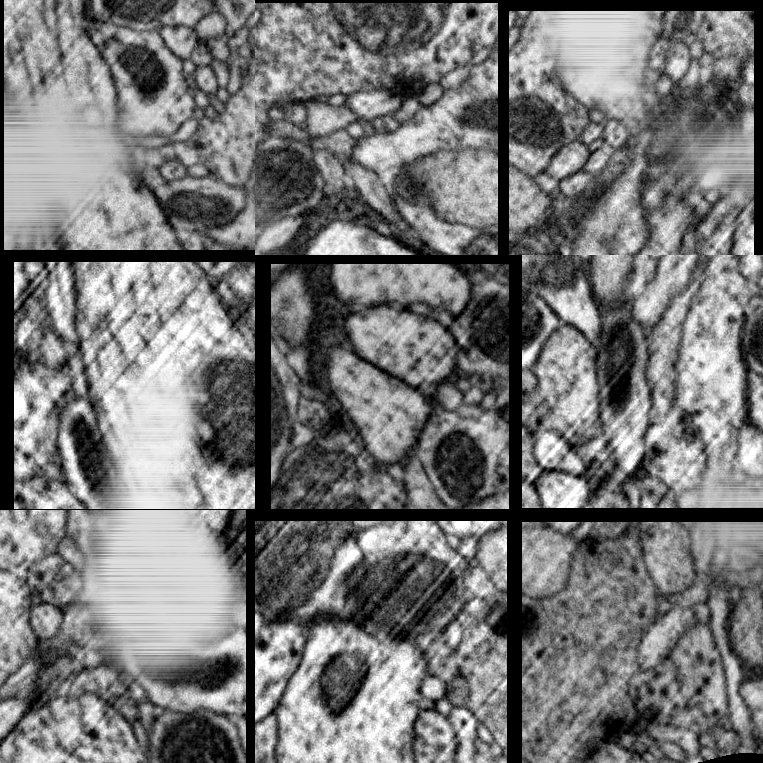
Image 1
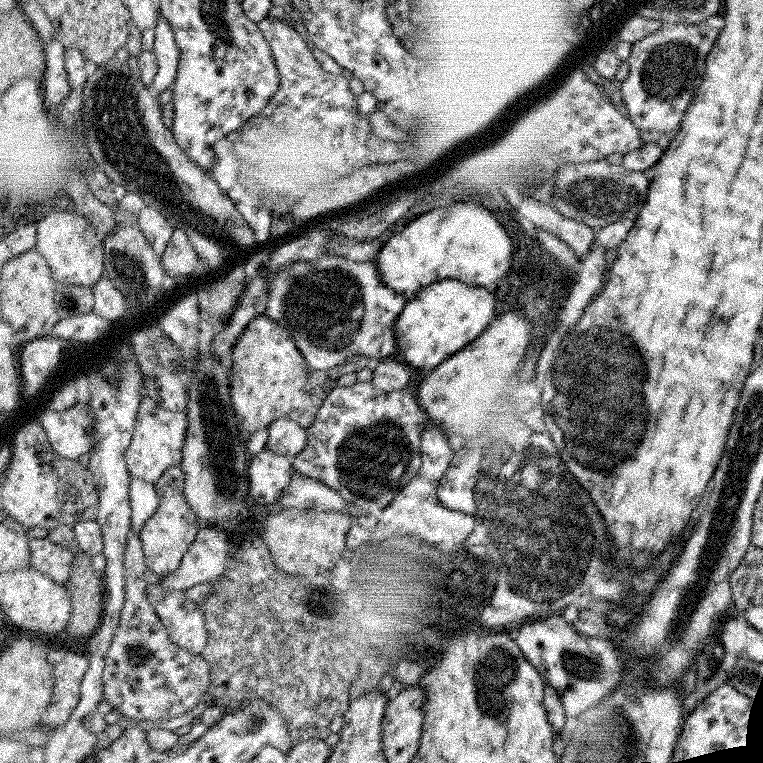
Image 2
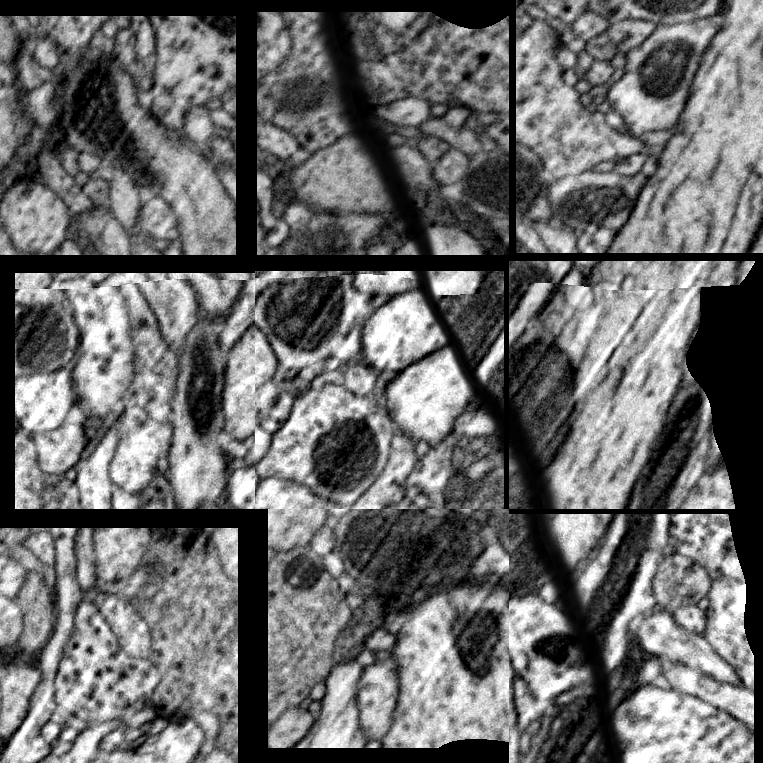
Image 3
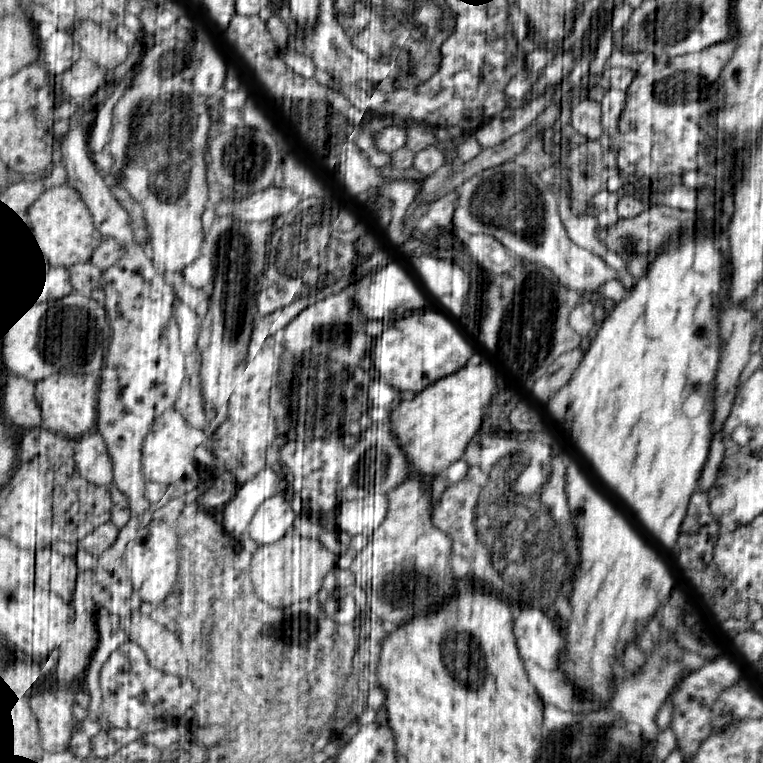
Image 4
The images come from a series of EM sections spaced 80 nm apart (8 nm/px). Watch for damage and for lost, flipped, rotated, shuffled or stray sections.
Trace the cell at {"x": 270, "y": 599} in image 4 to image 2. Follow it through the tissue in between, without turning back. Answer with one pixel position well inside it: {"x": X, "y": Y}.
{"x": 301, "y": 543}

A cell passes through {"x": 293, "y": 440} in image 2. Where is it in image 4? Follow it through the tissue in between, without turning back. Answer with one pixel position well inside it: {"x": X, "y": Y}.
{"x": 234, "y": 520}

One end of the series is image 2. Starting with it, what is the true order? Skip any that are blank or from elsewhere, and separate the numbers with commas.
2, 3, 1, 4

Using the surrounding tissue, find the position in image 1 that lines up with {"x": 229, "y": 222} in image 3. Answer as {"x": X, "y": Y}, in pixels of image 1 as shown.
{"x": 576, "y": 240}

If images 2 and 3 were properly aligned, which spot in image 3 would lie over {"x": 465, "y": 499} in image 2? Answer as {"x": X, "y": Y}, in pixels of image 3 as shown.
{"x": 441, "y": 495}

